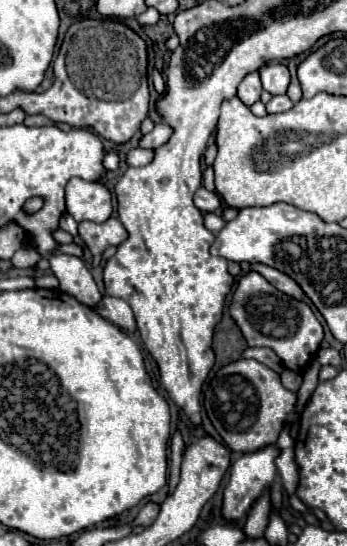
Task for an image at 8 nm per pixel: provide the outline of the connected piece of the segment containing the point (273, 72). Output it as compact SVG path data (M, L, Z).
M266 64L260 68L262 86L270 94L286 94L286 88L290 84L290 74L284 64Z

